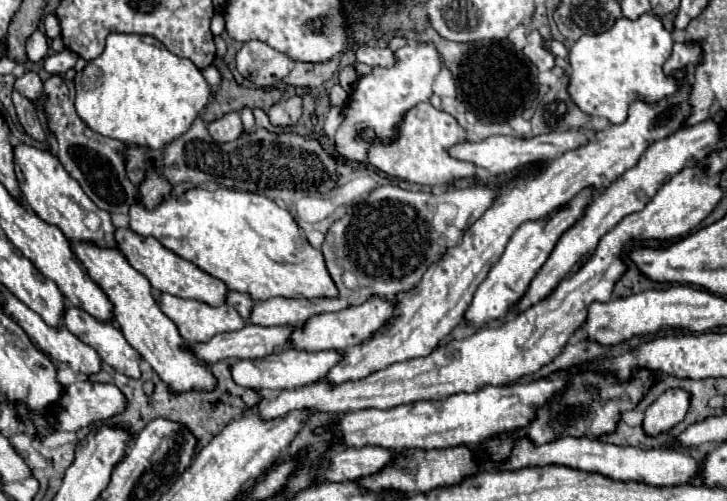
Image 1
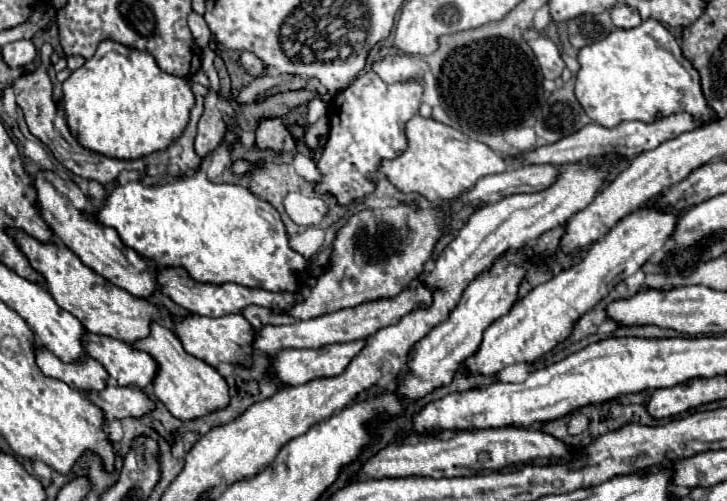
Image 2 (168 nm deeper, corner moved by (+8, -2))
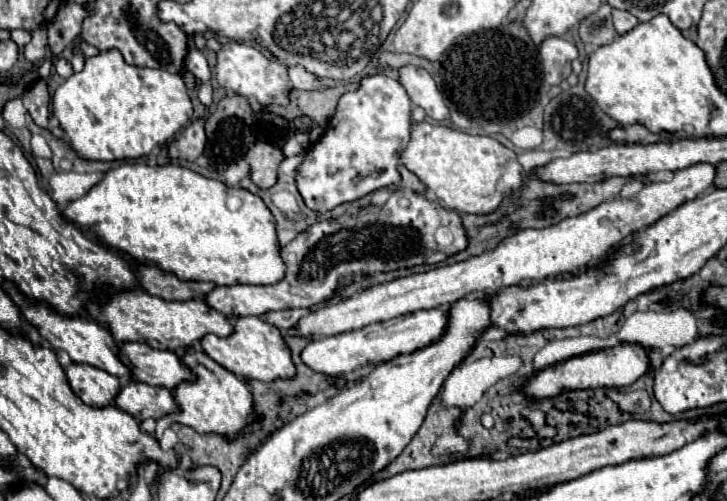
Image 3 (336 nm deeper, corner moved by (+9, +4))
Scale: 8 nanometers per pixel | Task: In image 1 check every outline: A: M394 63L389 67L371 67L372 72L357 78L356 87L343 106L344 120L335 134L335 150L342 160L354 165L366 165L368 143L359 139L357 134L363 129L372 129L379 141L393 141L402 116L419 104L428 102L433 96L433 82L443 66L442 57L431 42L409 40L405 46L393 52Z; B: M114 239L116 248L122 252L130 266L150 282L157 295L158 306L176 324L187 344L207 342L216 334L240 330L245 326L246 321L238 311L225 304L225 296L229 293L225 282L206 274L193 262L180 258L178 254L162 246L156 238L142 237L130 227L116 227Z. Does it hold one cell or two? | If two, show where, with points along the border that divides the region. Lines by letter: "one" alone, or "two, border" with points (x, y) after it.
A: one
B: two, border (157, 295), (160, 292), (164, 292), (179, 297), (204, 301), (209, 305), (224, 304)

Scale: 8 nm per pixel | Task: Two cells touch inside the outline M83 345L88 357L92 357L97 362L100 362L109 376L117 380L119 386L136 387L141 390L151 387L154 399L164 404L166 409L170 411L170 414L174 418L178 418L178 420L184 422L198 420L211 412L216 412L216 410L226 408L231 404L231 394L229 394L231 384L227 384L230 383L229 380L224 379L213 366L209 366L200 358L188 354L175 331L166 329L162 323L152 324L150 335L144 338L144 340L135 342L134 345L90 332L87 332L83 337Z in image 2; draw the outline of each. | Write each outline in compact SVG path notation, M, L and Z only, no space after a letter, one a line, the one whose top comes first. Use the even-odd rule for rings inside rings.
M162 323L152 324L150 335L135 342L134 346L148 352L156 360L158 375L152 383L151 391L154 399L164 404L174 418L184 422L198 420L231 404L231 384L227 384L229 380L224 379L213 366L188 354L175 331L166 329Z
M90 332L83 337L83 345L88 357L100 362L119 386L141 390L152 387L158 375L158 364L148 352L121 340Z

